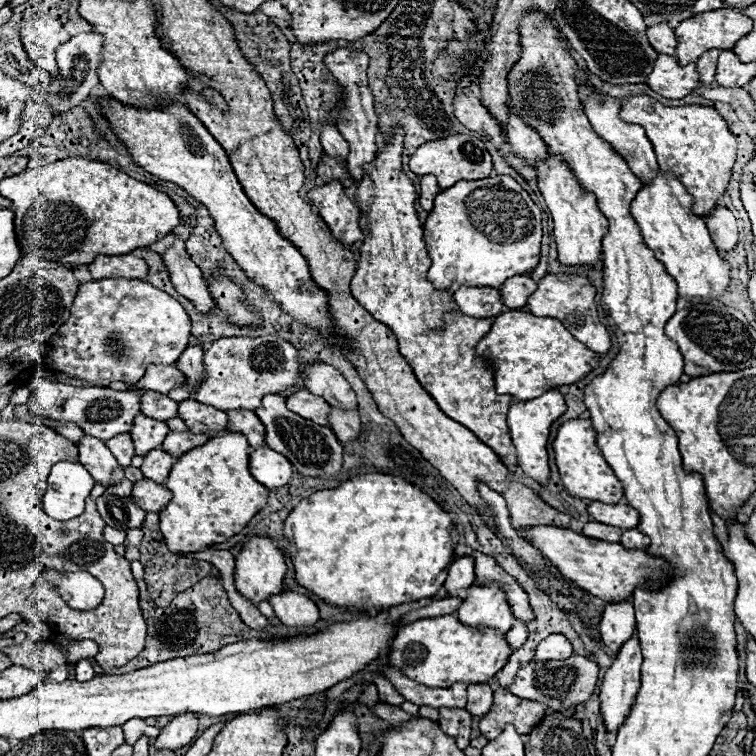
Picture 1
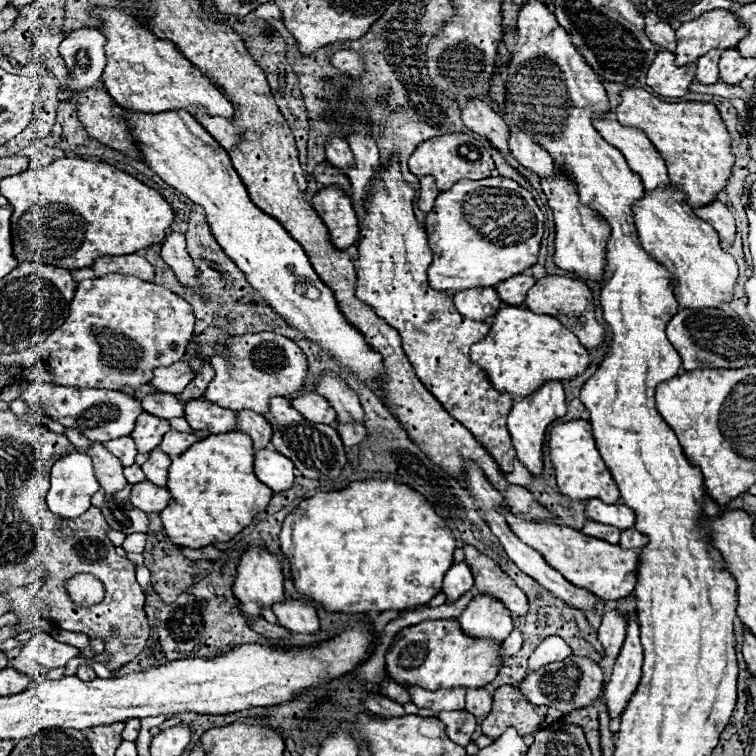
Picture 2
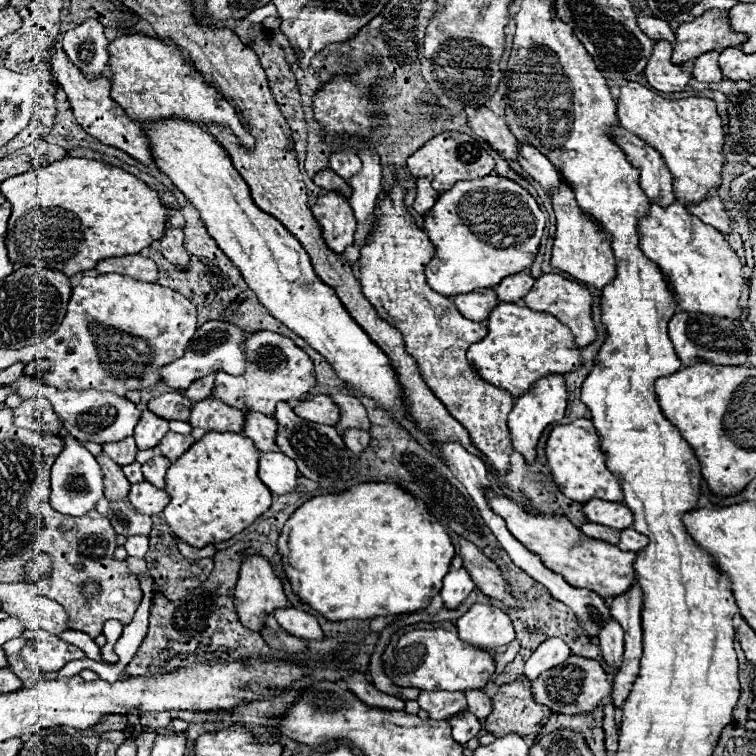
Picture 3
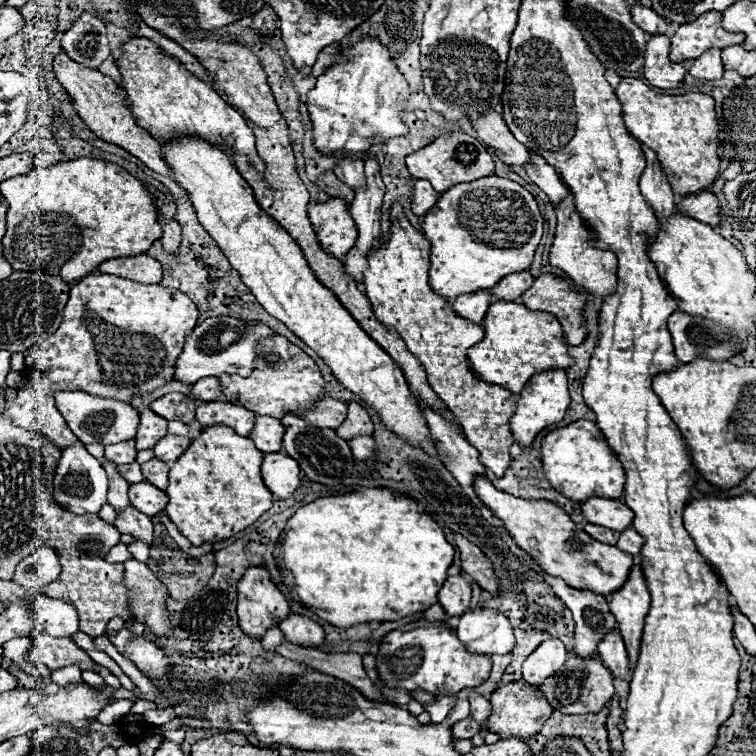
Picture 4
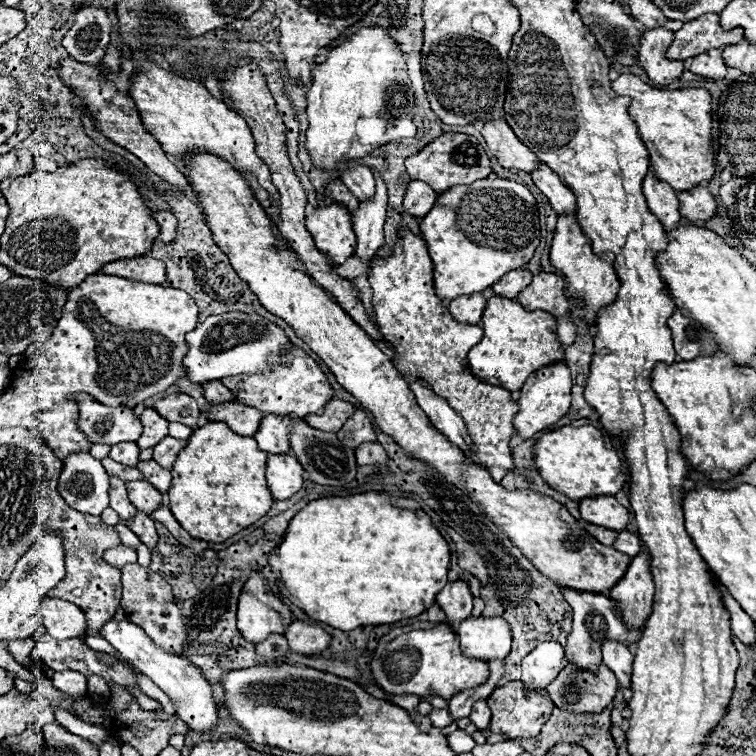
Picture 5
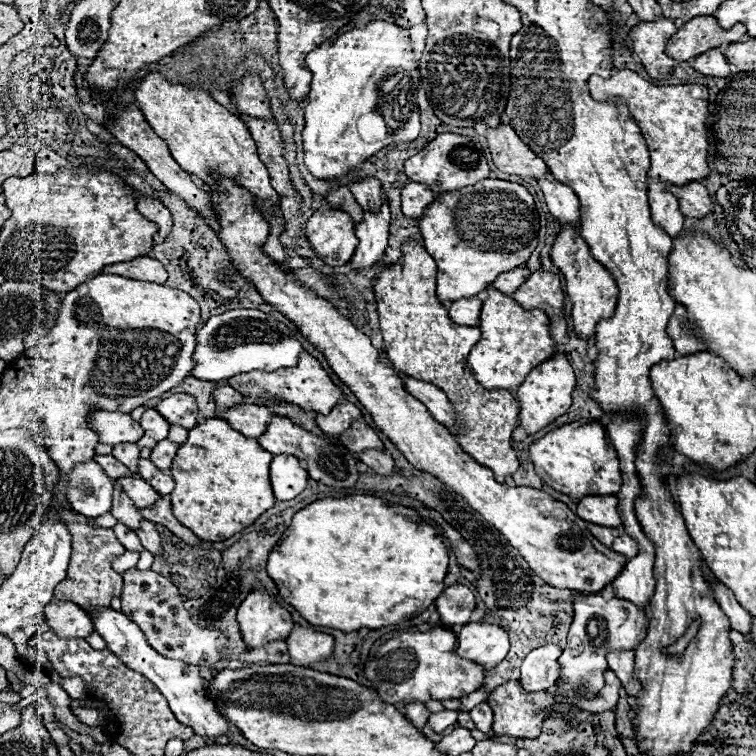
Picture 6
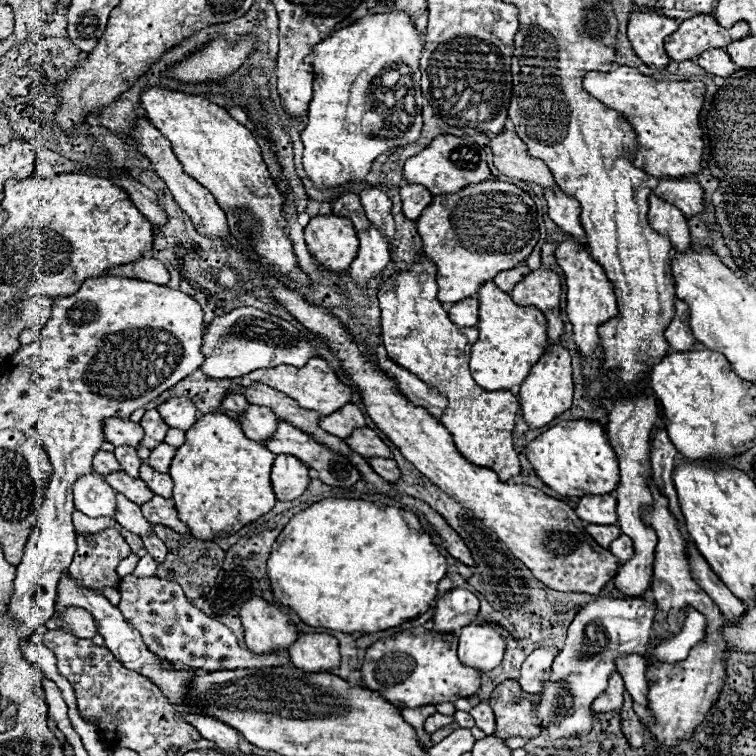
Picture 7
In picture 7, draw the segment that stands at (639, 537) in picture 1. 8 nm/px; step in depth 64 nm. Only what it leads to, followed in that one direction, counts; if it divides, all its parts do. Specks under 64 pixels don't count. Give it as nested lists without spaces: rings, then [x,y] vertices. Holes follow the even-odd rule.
[[[620,534],[620,536],[608,546],[608,550],[610,550],[616,558],[620,558],[620,562],[626,562],[626,560],[630,560],[630,558],[634,556],[632,540],[630,540],[628,536],[624,536],[624,534]]]

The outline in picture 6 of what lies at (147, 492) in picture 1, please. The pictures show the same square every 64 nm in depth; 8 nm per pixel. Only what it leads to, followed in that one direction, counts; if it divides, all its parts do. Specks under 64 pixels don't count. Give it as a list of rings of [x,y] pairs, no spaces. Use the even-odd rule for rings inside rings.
[[[124,476],[124,478],[116,478],[114,482],[122,486],[122,490],[130,496],[130,500],[132,500],[138,508],[152,506],[152,504],[160,498],[160,494],[156,494],[156,492],[152,490],[152,486],[148,486],[142,478]]]

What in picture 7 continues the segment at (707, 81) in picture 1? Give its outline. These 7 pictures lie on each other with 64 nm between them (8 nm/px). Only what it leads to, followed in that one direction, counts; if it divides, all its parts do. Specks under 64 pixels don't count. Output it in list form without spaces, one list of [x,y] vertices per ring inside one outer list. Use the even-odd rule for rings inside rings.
[[[722,48],[702,52],[700,58],[698,58],[698,66],[704,68],[706,72],[710,72],[710,74],[716,74],[716,76],[722,76],[722,78],[726,78],[728,74],[732,74],[736,70],[734,62],[728,58],[728,54]]]

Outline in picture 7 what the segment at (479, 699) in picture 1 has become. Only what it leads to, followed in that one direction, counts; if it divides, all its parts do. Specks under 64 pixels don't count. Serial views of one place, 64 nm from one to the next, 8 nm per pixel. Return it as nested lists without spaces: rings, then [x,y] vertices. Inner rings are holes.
[[[480,702],[478,706],[474,706],[474,708],[470,710],[470,714],[472,714],[472,718],[476,720],[476,726],[478,726],[480,730],[484,730],[488,736],[496,732],[494,712],[492,712],[492,708],[488,706],[488,702]]]

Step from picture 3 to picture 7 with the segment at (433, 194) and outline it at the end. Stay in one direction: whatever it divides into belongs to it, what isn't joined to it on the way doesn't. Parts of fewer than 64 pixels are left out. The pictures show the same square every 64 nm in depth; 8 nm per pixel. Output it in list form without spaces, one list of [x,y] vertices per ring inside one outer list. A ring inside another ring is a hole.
[[[404,184],[400,188],[400,198],[402,212],[408,216],[408,220],[418,220],[420,212],[432,202],[432,194],[420,184]]]

